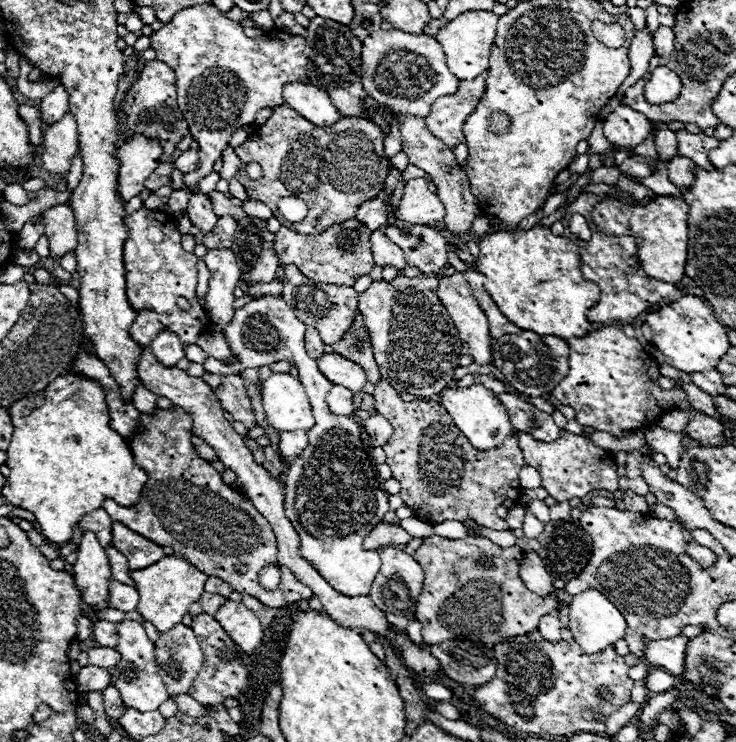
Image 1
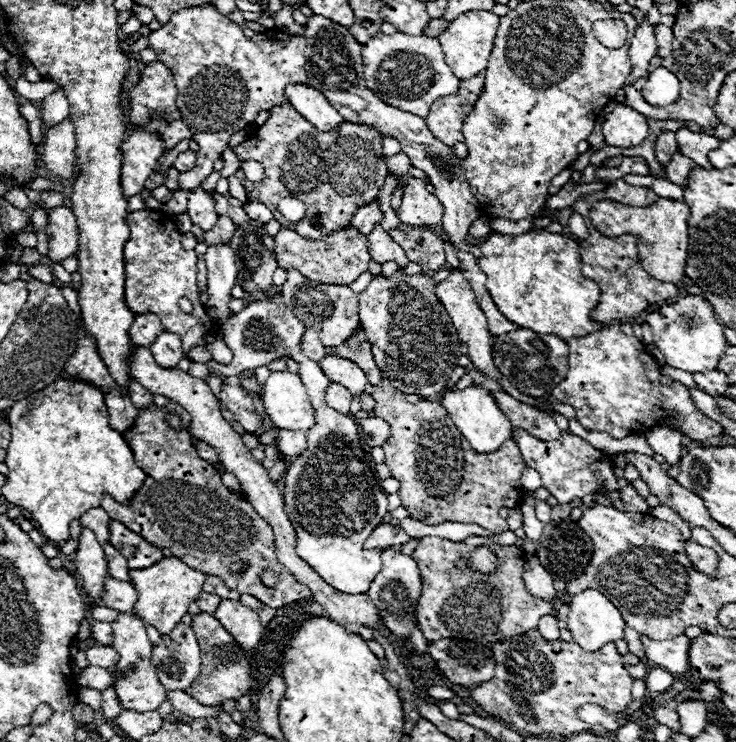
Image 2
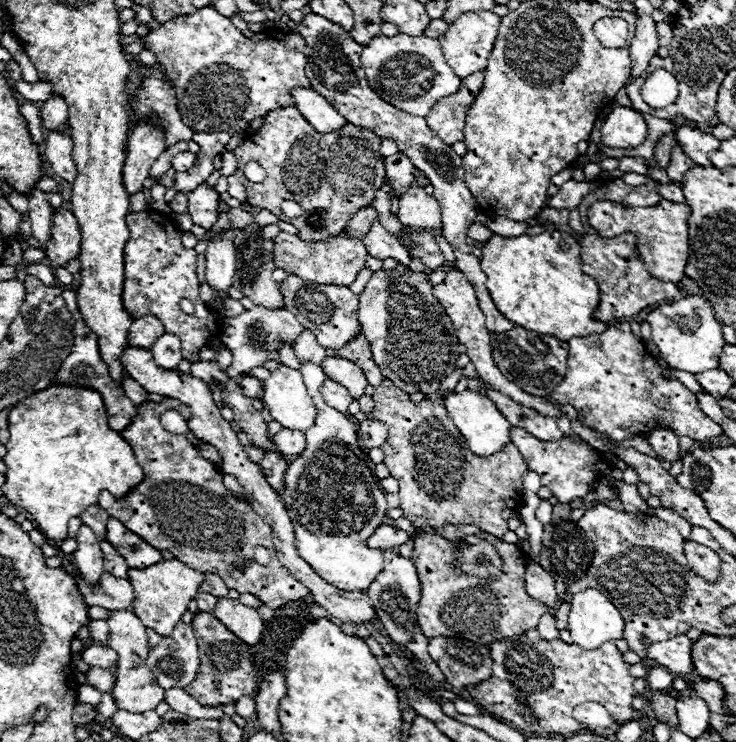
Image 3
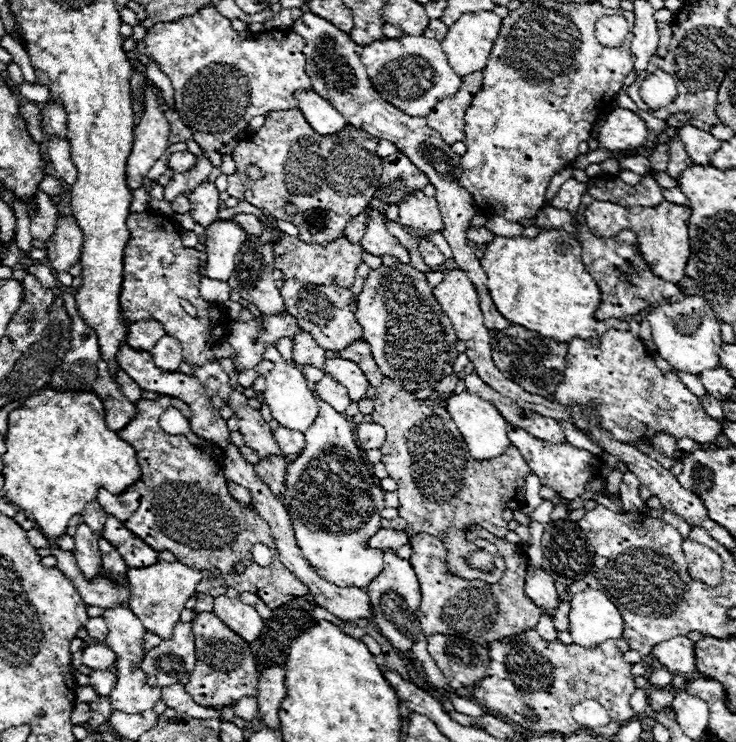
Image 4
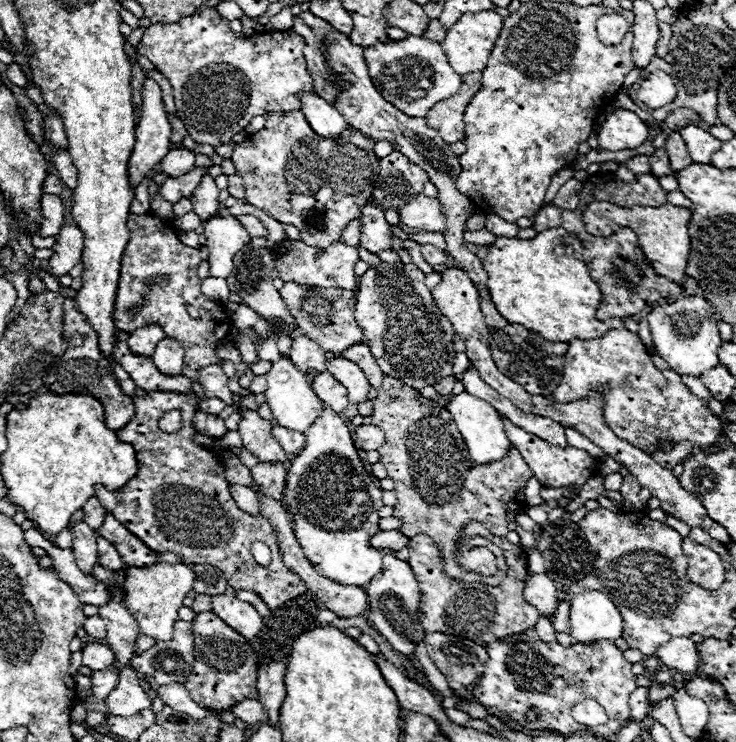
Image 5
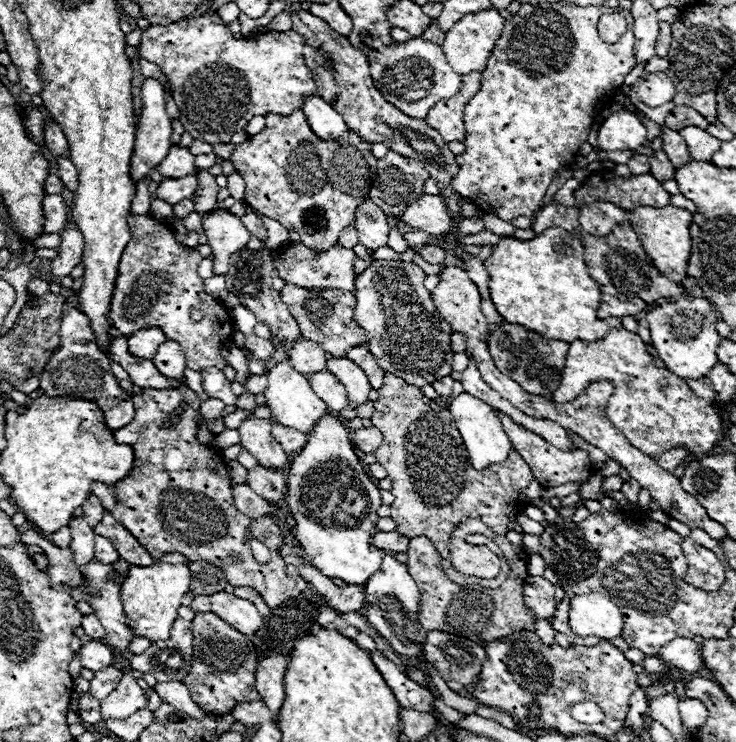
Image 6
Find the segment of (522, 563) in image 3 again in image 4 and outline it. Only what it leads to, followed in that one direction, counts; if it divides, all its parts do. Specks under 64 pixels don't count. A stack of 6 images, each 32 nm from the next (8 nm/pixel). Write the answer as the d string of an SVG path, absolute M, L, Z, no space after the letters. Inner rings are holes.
M416 534L410 538L412 556L410 564L414 564L414 572L420 582L420 608L418 608L418 622L422 626L424 636L432 634L448 634L468 638L476 644L490 644L494 640L502 640L512 634L526 632L538 624L542 610L534 606L524 594L524 578L528 568L528 556L522 546L510 544L504 538L496 538L494 534L486 534L486 540L498 546L506 560L506 572L498 584L486 584L480 580L462 580L452 576L446 570L446 552L440 540L428 534Z

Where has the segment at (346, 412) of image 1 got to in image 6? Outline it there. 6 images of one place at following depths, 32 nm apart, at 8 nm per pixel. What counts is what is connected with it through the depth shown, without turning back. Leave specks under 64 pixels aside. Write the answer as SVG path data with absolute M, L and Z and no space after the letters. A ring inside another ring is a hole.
M328 368L312 374L308 378L310 386L314 388L314 392L334 410L334 412L340 412L342 408L346 408L346 390L344 386L334 378L332 372L328 372Z

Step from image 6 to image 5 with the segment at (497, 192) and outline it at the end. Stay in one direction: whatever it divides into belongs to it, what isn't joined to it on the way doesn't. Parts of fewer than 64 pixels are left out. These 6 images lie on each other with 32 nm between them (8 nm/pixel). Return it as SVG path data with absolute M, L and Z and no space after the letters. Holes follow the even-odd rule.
M524 2L514 14L504 18L504 26L502 26L502 32L500 32L500 36L498 36L498 40L494 44L494 52L490 54L488 66L482 72L482 88L470 100L470 104L466 106L466 112L464 112L464 122L466 122L464 144L466 144L466 152L458 158L458 162L462 164L462 172L456 178L456 188L462 194L470 196L470 200L474 202L474 206L478 210L482 210L486 214L496 214L496 216L500 216L500 218L504 218L508 222L516 222L520 216L532 218L544 206L544 192L546 192L552 176L558 170L562 170L564 166L568 166L570 162L574 162L574 158L578 156L578 146L582 142L586 142L590 132L592 132L594 118L598 116L598 112L602 110L606 100L614 98L614 92L622 86L624 76L634 68L634 60L632 60L632 40L634 40L634 34L630 30L626 32L622 42L616 44L616 46L606 46L596 36L596 22L598 22L598 18L602 14L614 14L614 12L622 14L628 20L630 26L634 24L634 14L630 10L624 10L624 8L616 8L614 10L614 8L606 8L606 6L576 6L576 4L570 4L570 2L540 2L540 4Z

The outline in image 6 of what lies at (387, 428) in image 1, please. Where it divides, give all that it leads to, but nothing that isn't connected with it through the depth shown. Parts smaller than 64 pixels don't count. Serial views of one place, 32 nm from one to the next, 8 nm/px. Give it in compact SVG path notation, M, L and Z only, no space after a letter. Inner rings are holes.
M360 428L350 434L350 440L358 454L372 454L382 444L382 432L378 428Z

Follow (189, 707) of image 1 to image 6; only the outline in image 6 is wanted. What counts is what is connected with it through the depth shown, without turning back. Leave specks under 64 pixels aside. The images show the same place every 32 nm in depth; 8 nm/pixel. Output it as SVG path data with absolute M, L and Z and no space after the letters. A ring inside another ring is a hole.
M170 680L170 682L156 682L154 690L158 692L158 696L168 702L174 704L174 708L178 708L180 712L186 712L186 716L194 716L194 720L202 720L208 714L190 698L190 692L186 690L186 686L178 680Z

